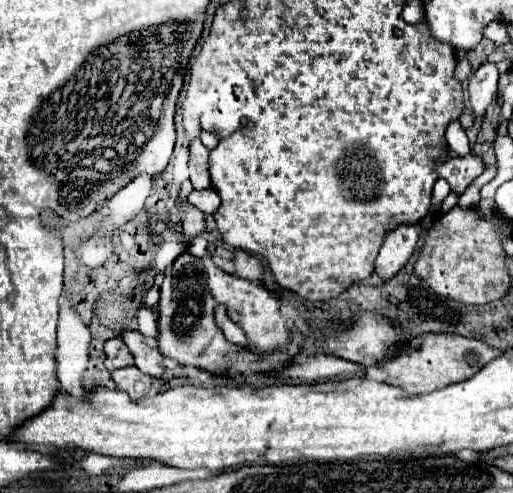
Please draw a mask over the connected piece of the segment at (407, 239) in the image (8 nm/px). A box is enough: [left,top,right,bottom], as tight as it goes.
[375,226,421,280]

